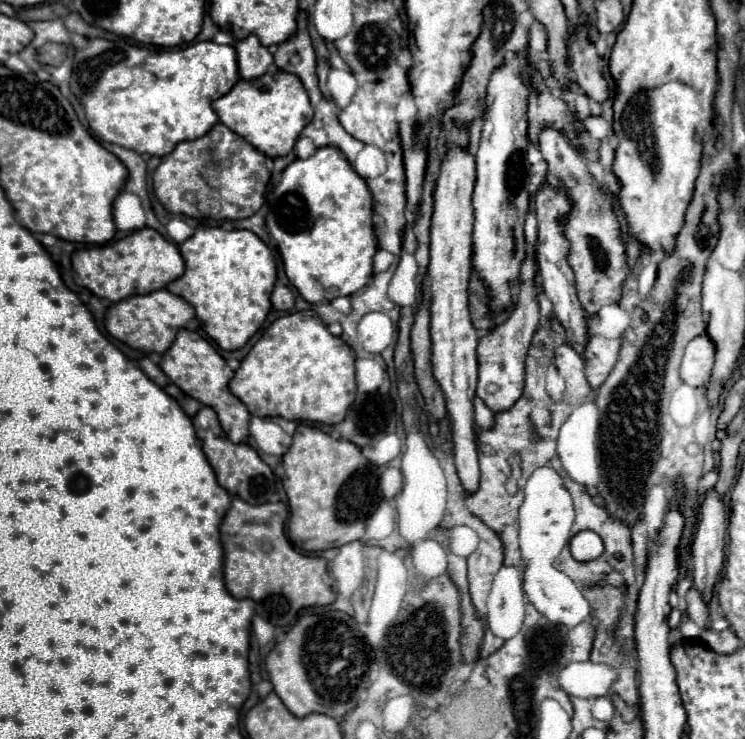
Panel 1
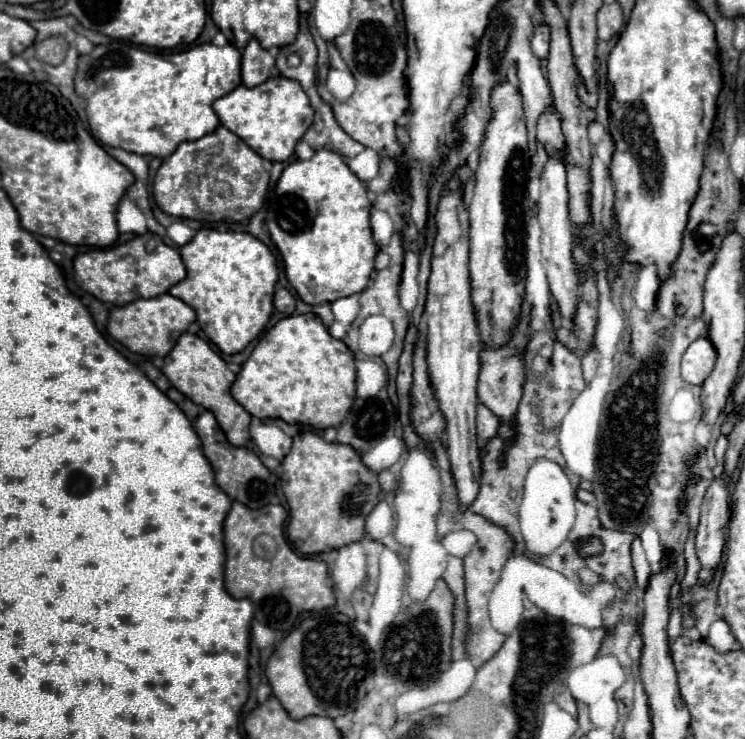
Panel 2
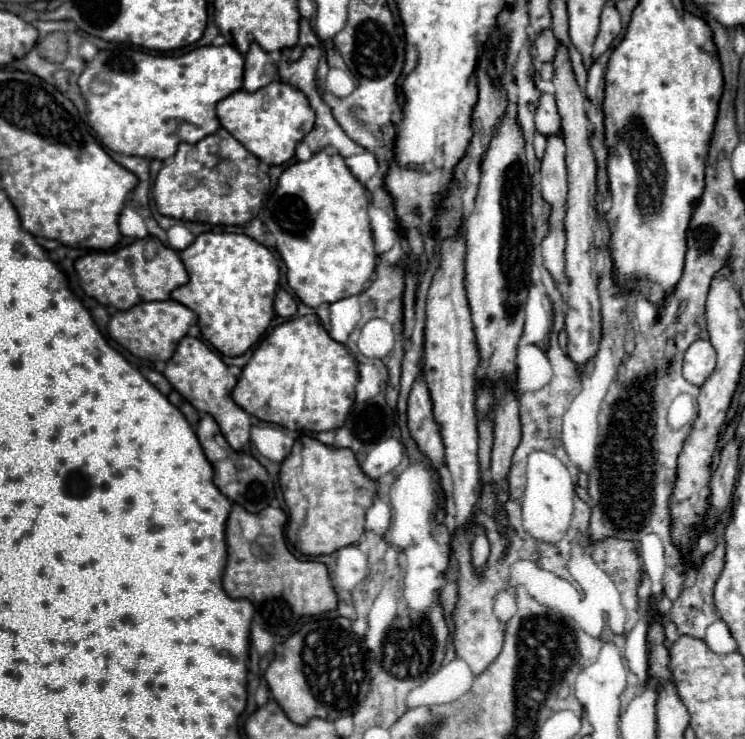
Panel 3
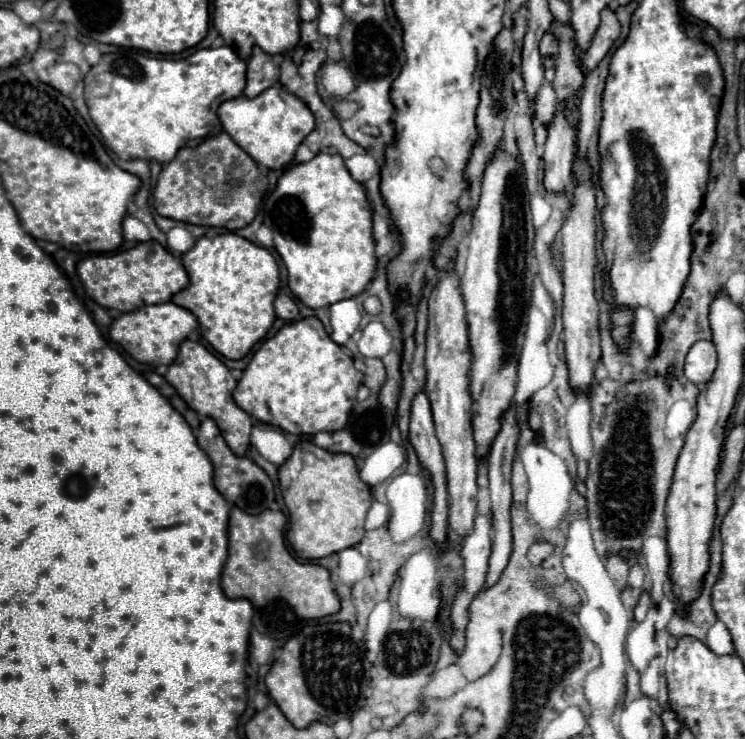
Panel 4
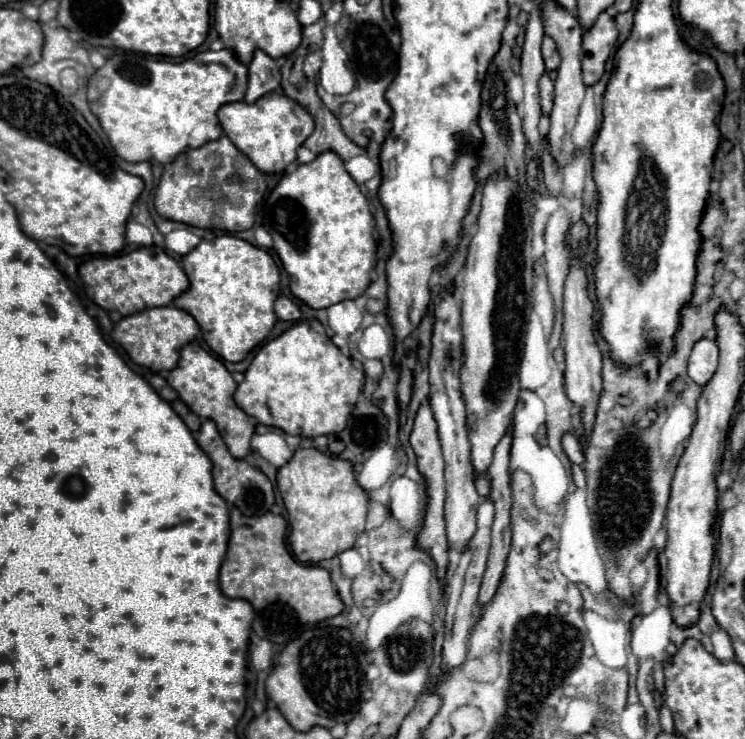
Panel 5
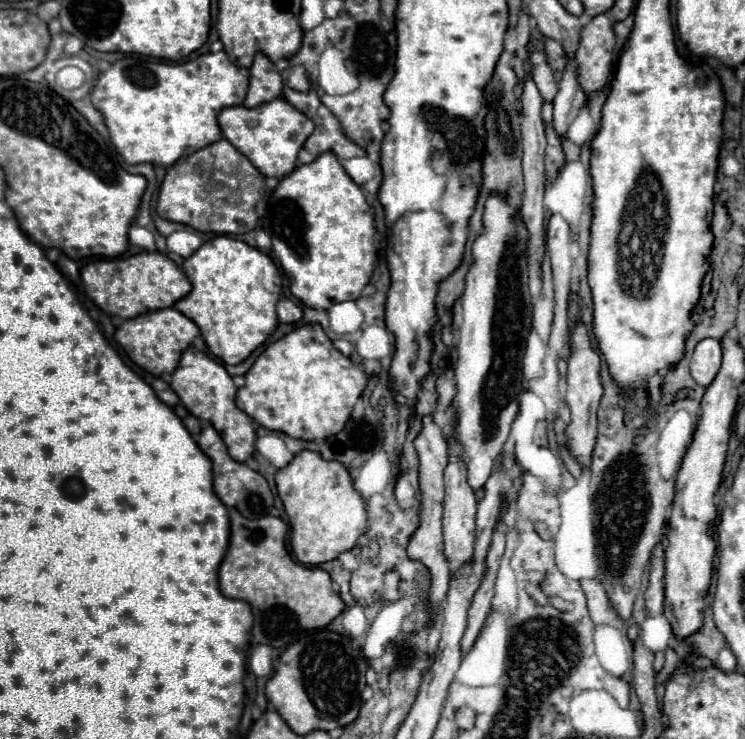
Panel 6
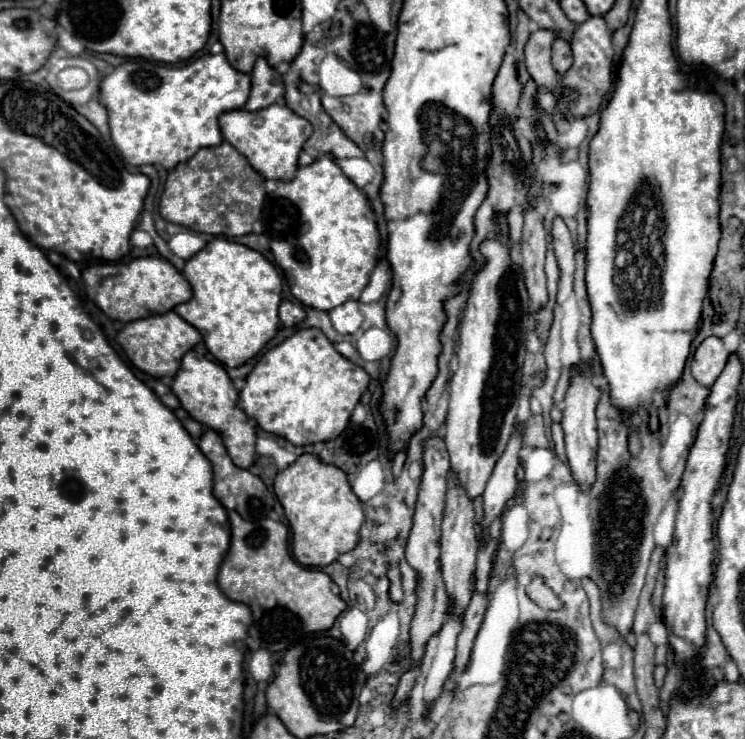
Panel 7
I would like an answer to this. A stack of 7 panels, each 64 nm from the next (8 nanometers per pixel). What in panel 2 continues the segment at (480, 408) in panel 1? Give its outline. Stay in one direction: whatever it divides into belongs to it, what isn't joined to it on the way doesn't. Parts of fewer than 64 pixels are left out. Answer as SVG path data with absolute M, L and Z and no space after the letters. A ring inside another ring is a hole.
M478 404L476 428L478 428L478 438L480 438L480 442L486 442L486 440L490 440L492 436L496 436L498 426L500 426L500 420L498 420L484 404Z

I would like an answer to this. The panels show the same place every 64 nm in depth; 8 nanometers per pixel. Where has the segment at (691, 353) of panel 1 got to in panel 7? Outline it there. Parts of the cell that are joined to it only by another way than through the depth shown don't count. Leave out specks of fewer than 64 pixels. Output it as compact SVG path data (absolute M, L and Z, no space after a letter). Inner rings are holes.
M716 336L706 338L694 352L692 358L692 376L702 386L712 386L720 372L724 370L728 360L728 350L724 348L722 340Z

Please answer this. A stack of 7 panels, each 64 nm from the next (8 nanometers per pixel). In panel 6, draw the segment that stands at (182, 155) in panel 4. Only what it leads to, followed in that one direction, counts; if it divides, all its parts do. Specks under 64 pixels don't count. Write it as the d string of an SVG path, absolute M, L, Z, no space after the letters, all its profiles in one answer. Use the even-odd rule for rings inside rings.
M226 138L168 166L158 194L158 216L200 232L244 234L256 228L256 204L264 196L264 176Z

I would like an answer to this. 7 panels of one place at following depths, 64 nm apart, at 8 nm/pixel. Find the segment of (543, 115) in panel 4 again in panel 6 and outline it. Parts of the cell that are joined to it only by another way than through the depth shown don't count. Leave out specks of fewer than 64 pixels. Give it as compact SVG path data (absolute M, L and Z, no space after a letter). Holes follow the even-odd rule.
M540 36L538 42L538 50L530 54L530 62L532 62L532 74L534 74L534 82L544 98L544 102L552 102L556 92L558 92L558 82L554 80L554 74L546 62L546 54L544 54L544 38Z

